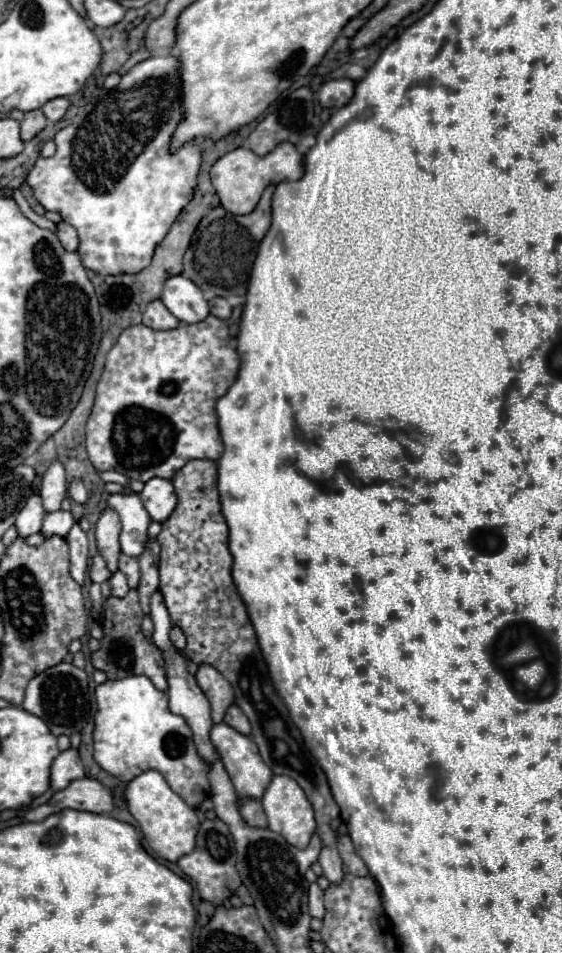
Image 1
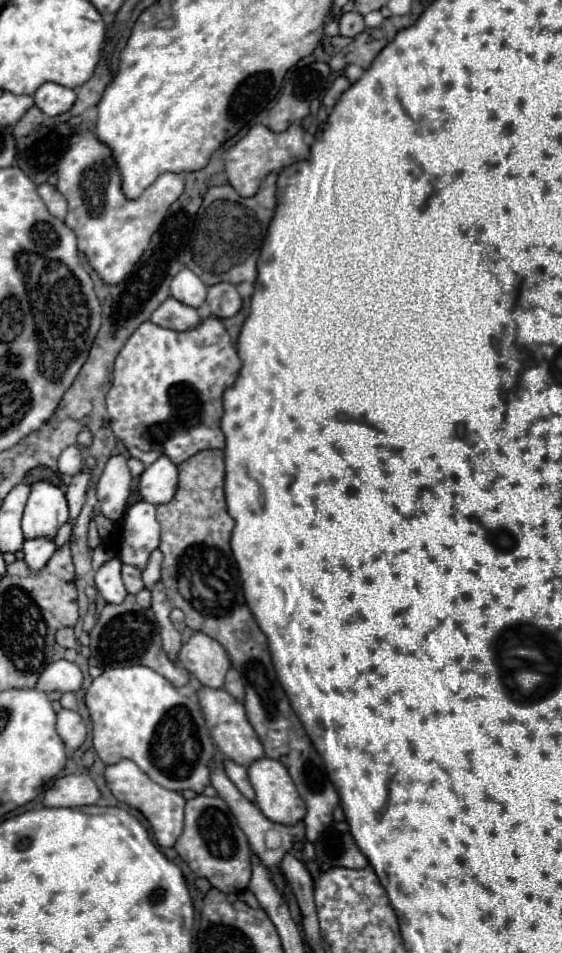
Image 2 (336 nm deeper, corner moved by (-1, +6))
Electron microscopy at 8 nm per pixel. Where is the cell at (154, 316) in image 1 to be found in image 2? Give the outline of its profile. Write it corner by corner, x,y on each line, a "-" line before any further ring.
168,297
152,315
150,319
152,323
166,327
166,329
174,329
174,331
188,331
200,325
202,317
198,315
198,309
188,307
180,301
176,301
174,297

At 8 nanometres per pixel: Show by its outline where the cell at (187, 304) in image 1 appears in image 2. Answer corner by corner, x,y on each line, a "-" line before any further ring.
182,269
170,283
172,297
178,299
184,305
190,307
200,307
206,301
206,291
208,287
194,275
190,269

